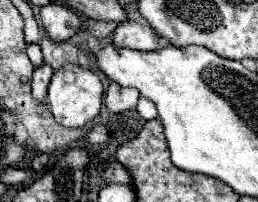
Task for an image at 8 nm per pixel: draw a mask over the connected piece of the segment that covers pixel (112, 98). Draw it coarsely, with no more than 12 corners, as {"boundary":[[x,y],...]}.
{"boundary":[[110,84],[106,108],[112,114],[132,112],[140,94]]}

